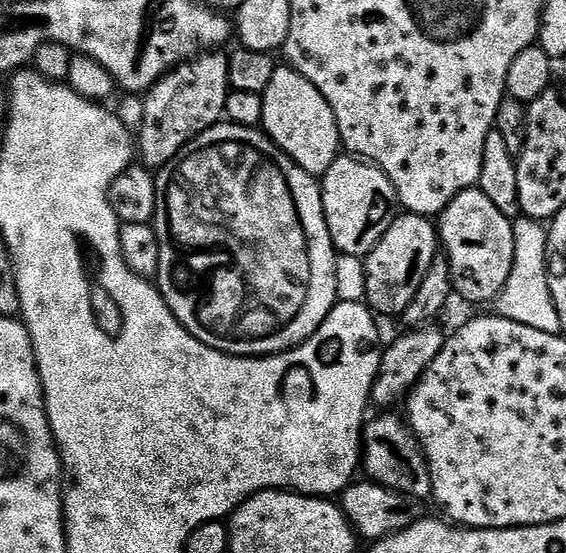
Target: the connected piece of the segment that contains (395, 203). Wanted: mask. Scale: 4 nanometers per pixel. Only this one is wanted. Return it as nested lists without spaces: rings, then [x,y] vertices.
[[[341,156],[322,176],[322,200],[326,212],[326,224],[330,228],[332,243],[341,255],[367,259],[374,247],[390,232],[394,220],[401,213],[400,197],[394,184],[377,166],[355,156]]]

